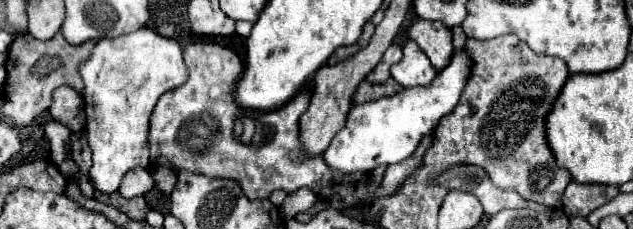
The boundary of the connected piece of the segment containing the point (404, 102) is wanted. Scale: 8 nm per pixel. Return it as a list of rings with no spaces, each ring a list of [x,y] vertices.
[[[460,50],[452,62],[438,72],[438,76],[428,86],[414,86],[404,92],[398,92],[390,98],[380,98],[368,104],[354,104],[346,126],[332,138],[328,150],[324,152],[324,162],[342,174],[368,174],[378,166],[390,166],[408,158],[418,140],[426,134],[432,134],[438,120],[452,112],[458,104],[460,92],[470,76],[470,58]]]

